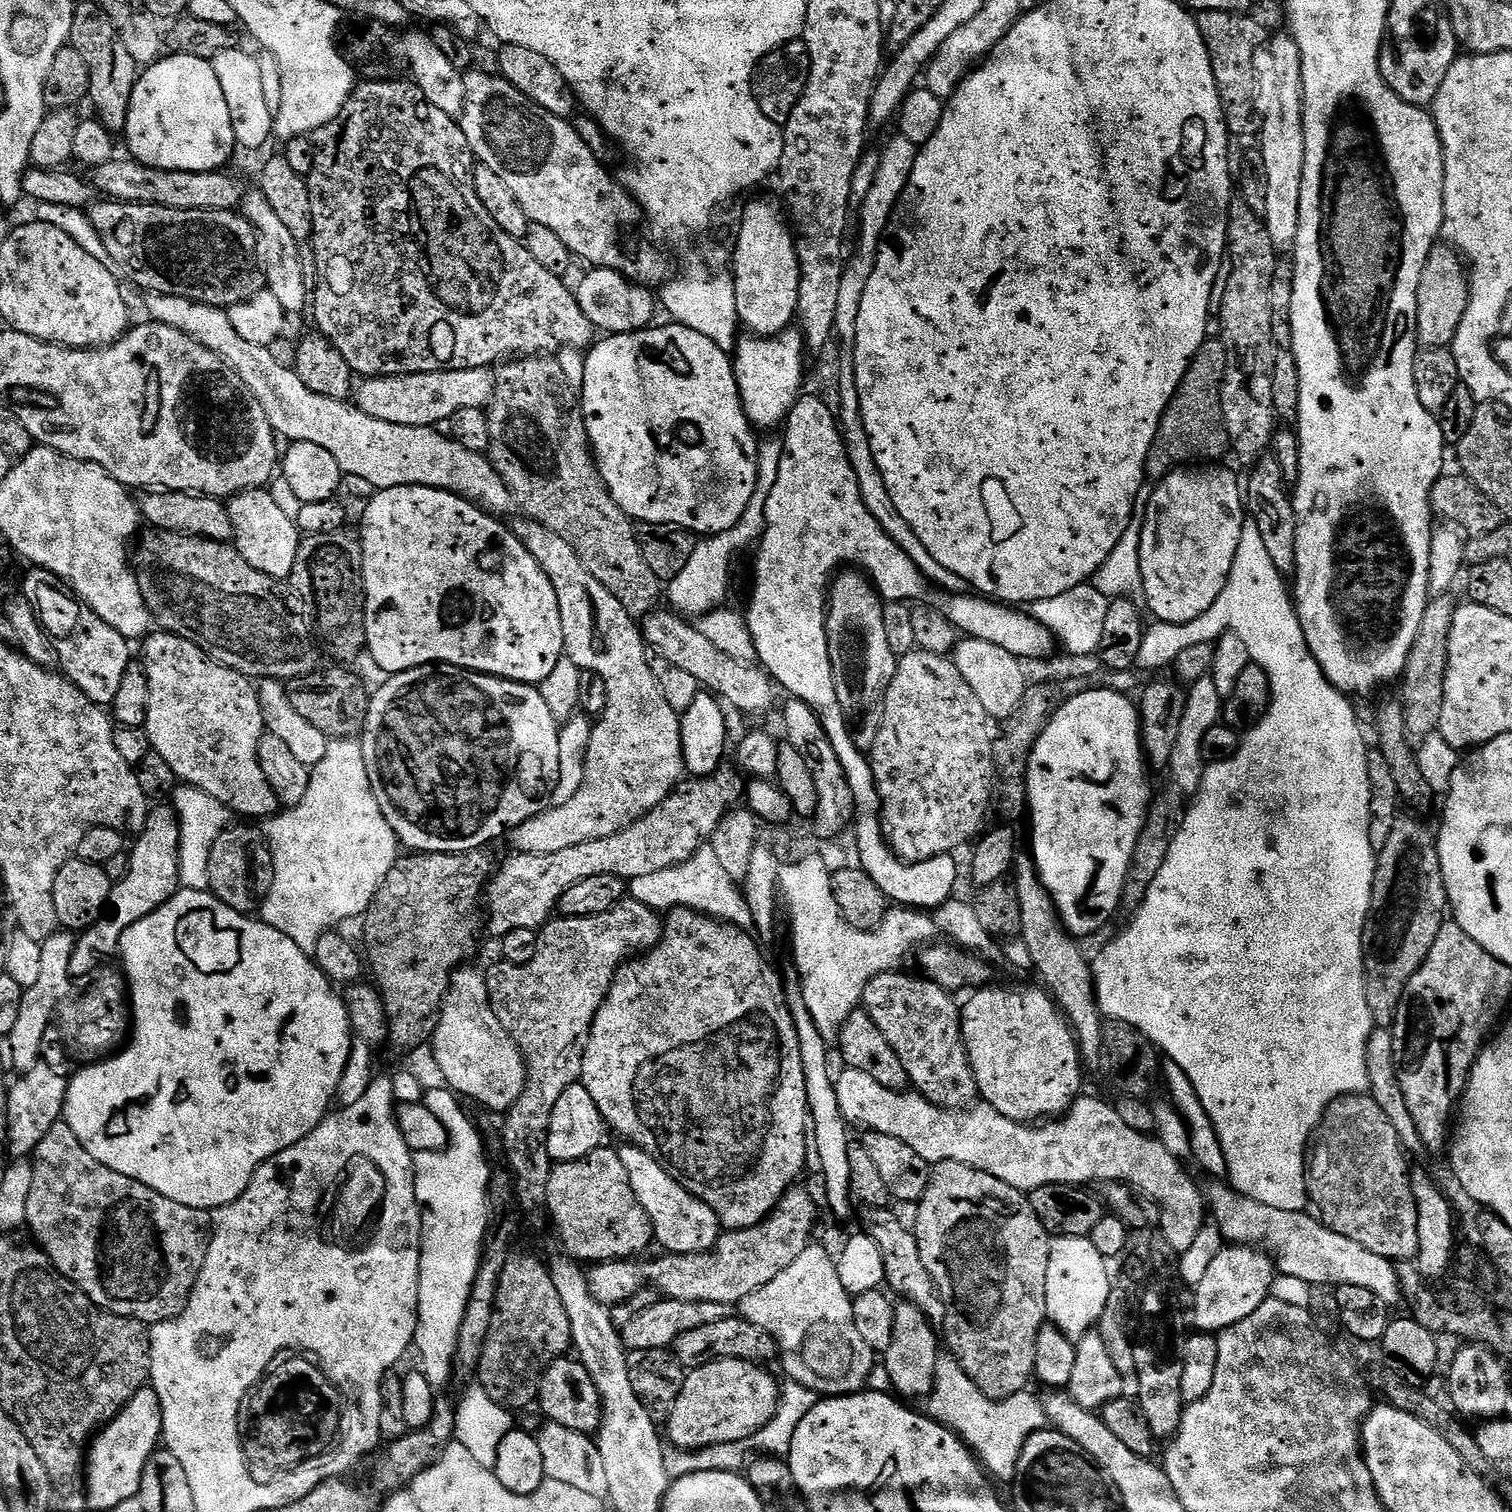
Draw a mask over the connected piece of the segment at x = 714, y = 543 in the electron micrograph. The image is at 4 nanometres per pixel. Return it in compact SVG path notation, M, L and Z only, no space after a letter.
M783 443L760 445L758 458L758 482L754 490L754 498L750 498L750 506L746 506L746 514L728 532L708 534L697 543L694 554L690 554L690 562L680 571L673 580L667 581L666 600L668 600L677 613L688 618L699 618L716 608L725 607L729 603L728 591L732 588L732 563L739 552L744 552L748 547L759 541L764 535L766 526L766 502L770 498L770 490L774 490L774 482L778 482L778 466L782 462L784 453Z

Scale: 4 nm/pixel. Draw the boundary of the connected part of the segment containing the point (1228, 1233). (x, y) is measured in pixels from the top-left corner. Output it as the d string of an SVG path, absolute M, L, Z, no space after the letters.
M1231 1186L1218 1189L1212 1204L1216 1207L1214 1221L1221 1228L1225 1241L1232 1246L1255 1246L1271 1254L1279 1275L1298 1278L1313 1286L1319 1284L1332 1284L1331 1286L1336 1288L1366 1286L1366 1290L1378 1294L1378 1298L1382 1298L1382 1302L1386 1302L1389 1306L1396 1306L1396 1303L1402 1300L1400 1272L1393 1261L1382 1258L1382 1254L1370 1254L1366 1246L1358 1246L1358 1242L1353 1242L1350 1238L1342 1238L1342 1234L1334 1234L1334 1230L1325 1228L1315 1215L1308 1216L1307 1211L1274 1210L1274 1206L1266 1206L1250 1199L1249 1196L1242 1196Z

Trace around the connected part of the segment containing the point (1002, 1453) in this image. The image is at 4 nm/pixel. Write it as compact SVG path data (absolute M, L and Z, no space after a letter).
M942 1358L936 1367L932 1395L926 1400L926 1412L939 1424L947 1424L976 1453L989 1477L1012 1482L1025 1442L1046 1424L1040 1396L1031 1396L1030 1393L1025 1390L1005 1400L992 1400L978 1388L966 1370L962 1370L959 1360Z

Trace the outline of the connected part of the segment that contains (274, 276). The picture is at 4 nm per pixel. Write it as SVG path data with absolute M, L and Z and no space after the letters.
M259 190L245 191L242 201L242 214L256 228L258 237L258 259L261 268L264 269L264 279L267 291L282 302L285 313L300 312L304 307L309 307L310 294L306 290L302 278L302 267L298 260L300 244L296 242L290 231L282 226L281 219L274 214L273 207L267 202Z

